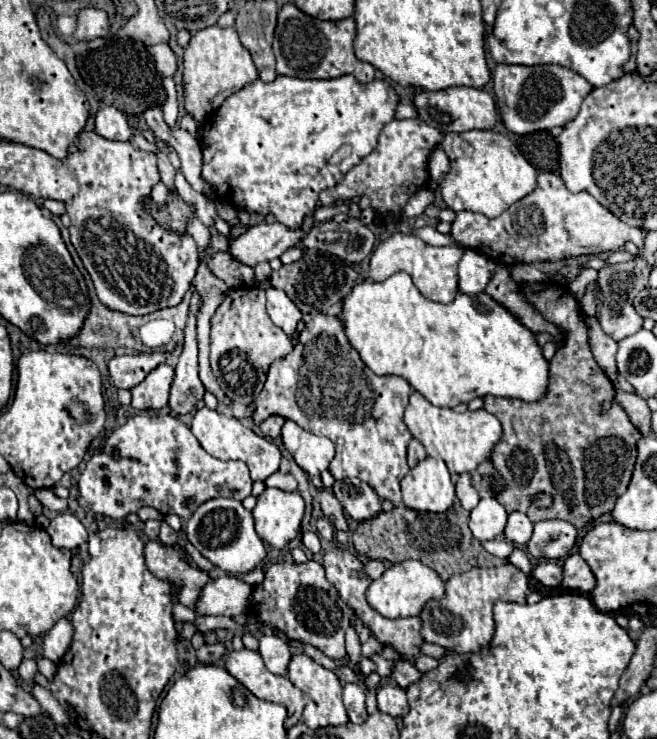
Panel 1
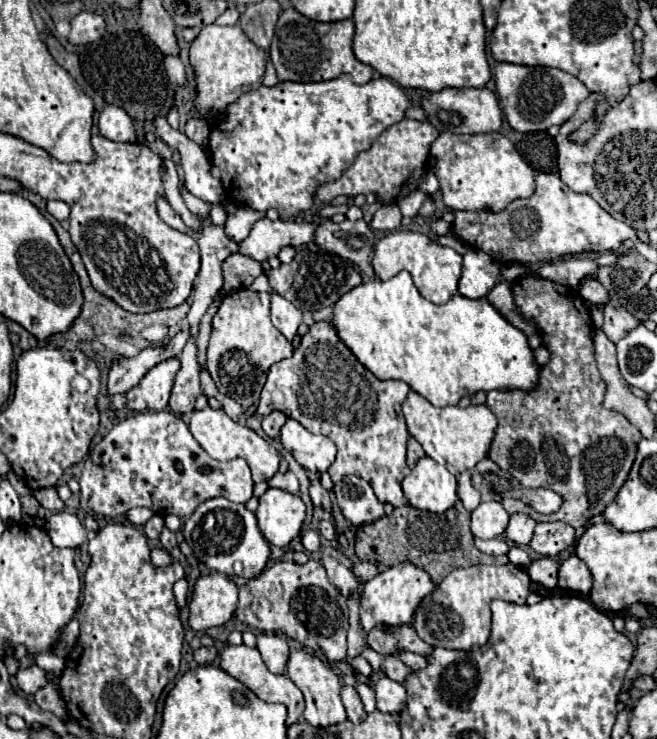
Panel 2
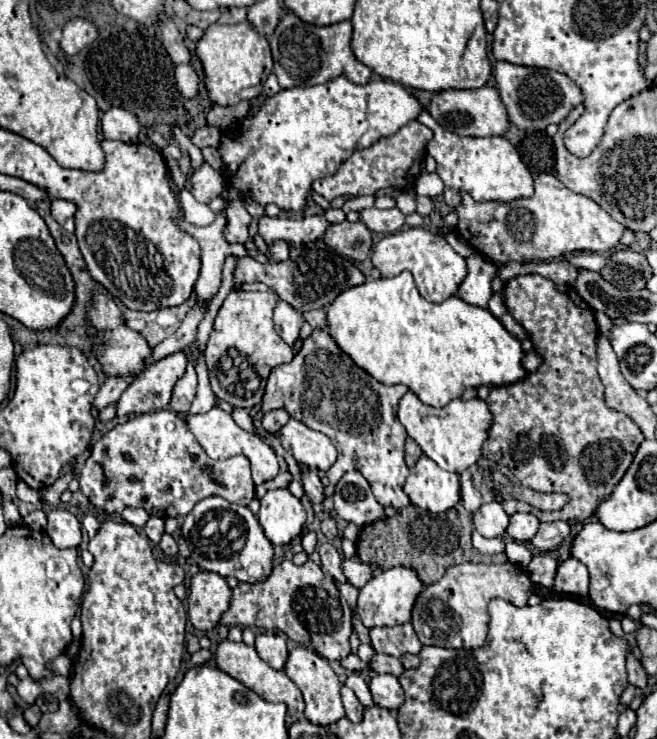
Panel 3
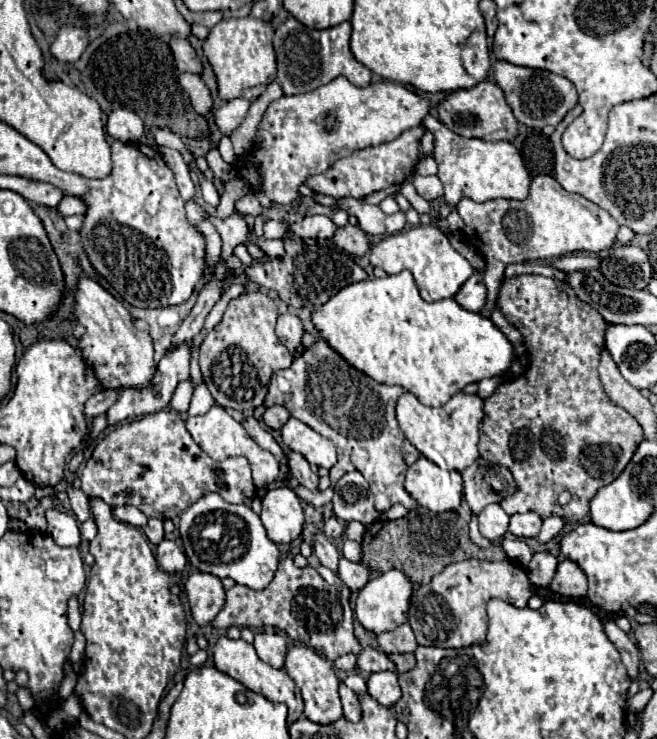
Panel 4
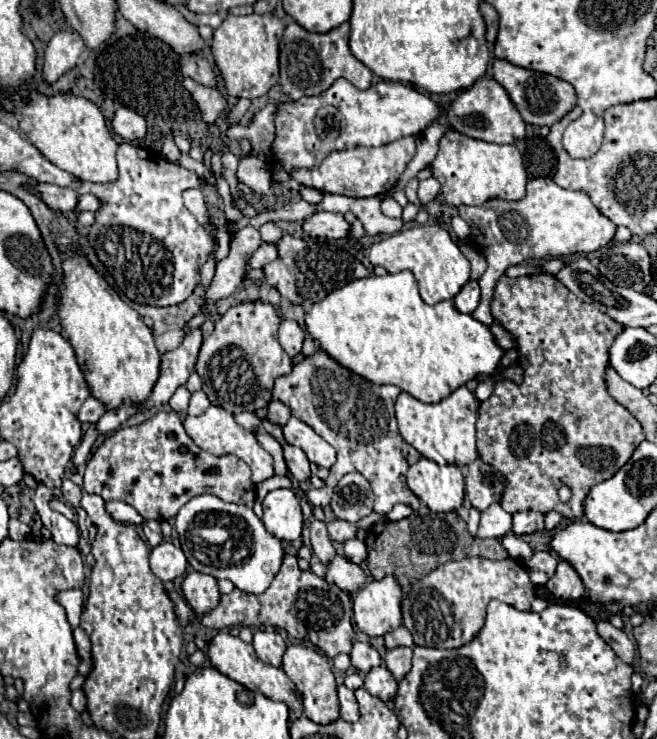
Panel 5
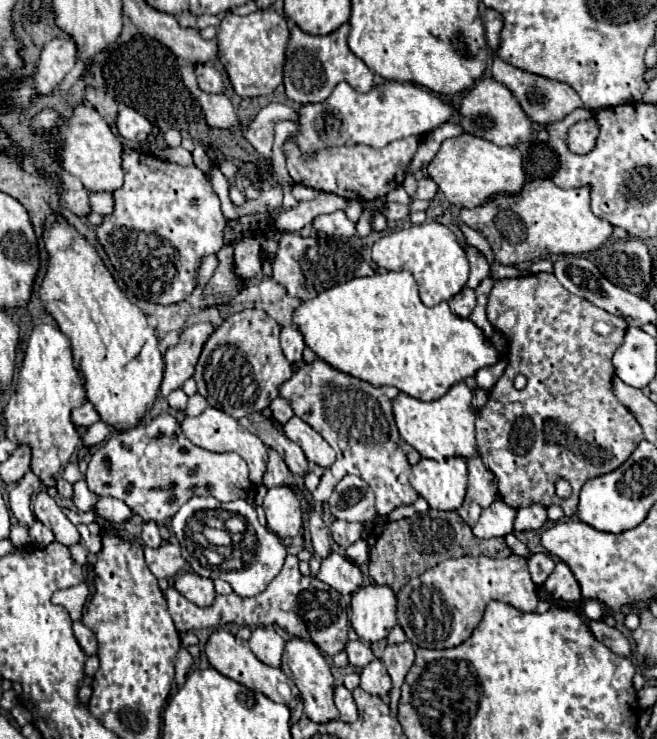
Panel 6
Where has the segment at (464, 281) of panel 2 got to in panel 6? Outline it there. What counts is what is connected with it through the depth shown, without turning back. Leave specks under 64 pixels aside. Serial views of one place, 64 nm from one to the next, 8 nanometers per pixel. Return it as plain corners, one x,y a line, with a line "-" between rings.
462,288
462,290
448,302
448,306
450,306
450,312
452,312
454,316
458,316
458,318
468,318
468,316
472,314
474,306
476,306
476,294
474,294
474,290

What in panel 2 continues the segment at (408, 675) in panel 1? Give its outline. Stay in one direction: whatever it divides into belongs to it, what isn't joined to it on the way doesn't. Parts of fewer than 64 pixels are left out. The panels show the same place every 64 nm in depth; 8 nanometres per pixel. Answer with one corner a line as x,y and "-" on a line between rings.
384,656
384,660
382,660
382,672
388,676
388,678
392,678
392,680
396,680
396,682
404,682
404,676
408,676
408,672
412,672
406,664
402,664
398,658
394,658
394,656

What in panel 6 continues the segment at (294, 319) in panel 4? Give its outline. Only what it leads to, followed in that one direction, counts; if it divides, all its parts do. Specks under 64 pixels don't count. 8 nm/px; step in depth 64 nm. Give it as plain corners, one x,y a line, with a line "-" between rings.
286,326
286,328
282,328
280,344
282,344
282,352
284,352
284,356
286,356
288,362
296,364
296,362
302,360
302,352
304,352
306,344
304,344
302,334
300,334
294,326

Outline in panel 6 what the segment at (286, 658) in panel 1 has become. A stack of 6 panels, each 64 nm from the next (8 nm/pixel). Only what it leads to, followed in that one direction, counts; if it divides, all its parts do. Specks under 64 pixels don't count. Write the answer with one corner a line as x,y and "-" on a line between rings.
266,626
254,628
248,642
260,662
268,666
280,666
280,658
284,652
284,640
278,636
274,628
266,628

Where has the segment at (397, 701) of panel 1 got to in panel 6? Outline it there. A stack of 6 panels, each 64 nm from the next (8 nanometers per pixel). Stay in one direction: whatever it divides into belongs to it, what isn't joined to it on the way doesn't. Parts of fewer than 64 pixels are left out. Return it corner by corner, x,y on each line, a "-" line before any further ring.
378,658
362,668
362,672
360,672
360,688
364,692
376,694
376,696
384,696
384,694
390,692
392,680
390,680
390,676
386,672
386,666

